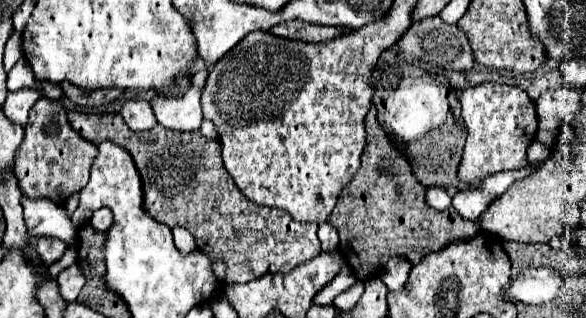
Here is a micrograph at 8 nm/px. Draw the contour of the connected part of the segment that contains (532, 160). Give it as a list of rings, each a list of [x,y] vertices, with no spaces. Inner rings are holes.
[[[534,140],[530,146],[528,146],[528,164],[532,164],[532,166],[536,166],[536,164],[542,164],[548,156],[550,156],[550,150],[542,144],[542,142],[538,142],[538,140]]]

